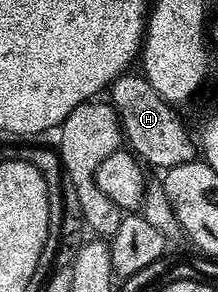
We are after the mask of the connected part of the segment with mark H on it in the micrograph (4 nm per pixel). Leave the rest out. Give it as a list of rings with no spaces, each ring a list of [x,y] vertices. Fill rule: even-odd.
[[[129,71],[120,74],[117,81],[110,86],[110,104],[120,117],[120,125],[124,128],[124,141],[127,148],[145,166],[153,165],[159,171],[167,171],[182,163],[197,160],[198,145],[194,133],[184,126],[182,118],[176,114],[177,106],[171,101],[162,99],[154,87],[139,72]]]

